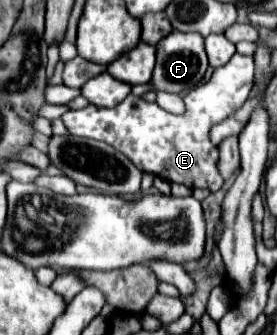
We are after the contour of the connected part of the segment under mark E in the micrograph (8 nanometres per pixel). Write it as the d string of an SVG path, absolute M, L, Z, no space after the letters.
M236 53L224 67L218 67L214 71L210 81L194 87L192 91L188 91L188 95L184 95L186 113L180 117L164 111L158 103L148 103L130 93L112 109L98 109L88 105L84 109L64 113L62 121L68 133L104 141L116 147L120 153L128 155L128 159L132 159L136 167L142 167L142 171L154 173L164 181L182 183L190 189L206 187L210 191L218 191L224 179L216 169L218 149L210 143L208 131L212 123L220 123L220 119L226 119L248 99L252 89L252 71L252 57Z

